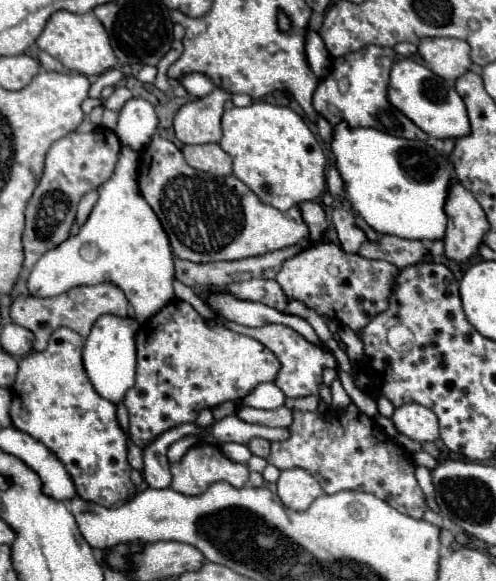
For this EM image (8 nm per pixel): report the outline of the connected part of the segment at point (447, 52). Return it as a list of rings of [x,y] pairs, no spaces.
[[[422,38],[418,54],[424,64],[444,80],[456,80],[470,70],[470,46],[458,38]]]

